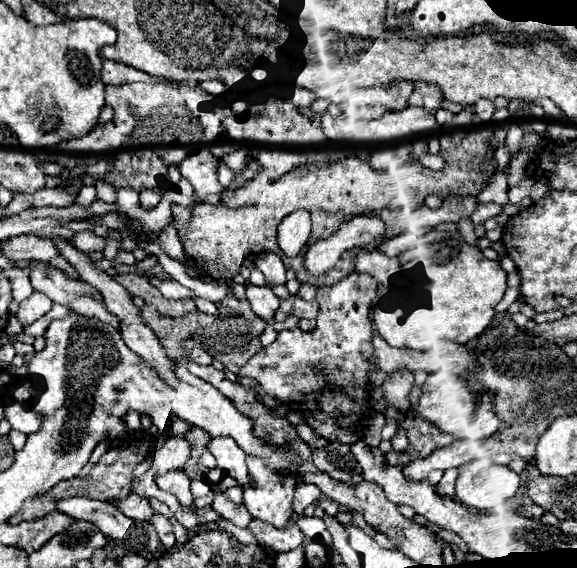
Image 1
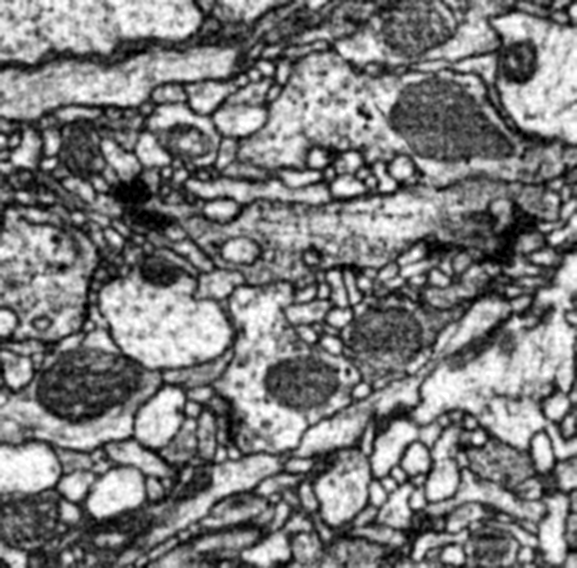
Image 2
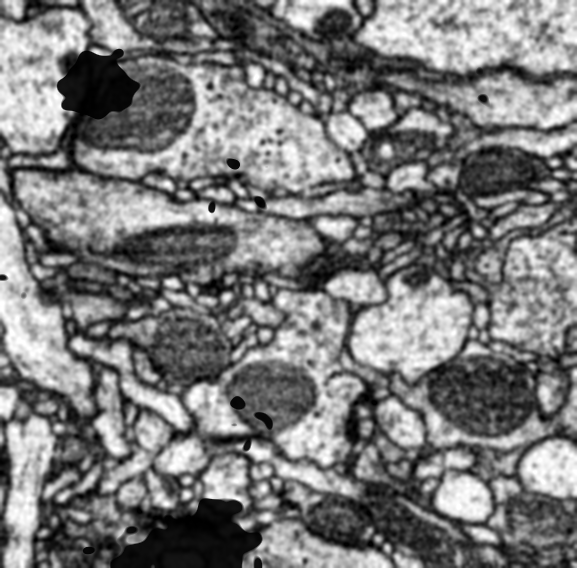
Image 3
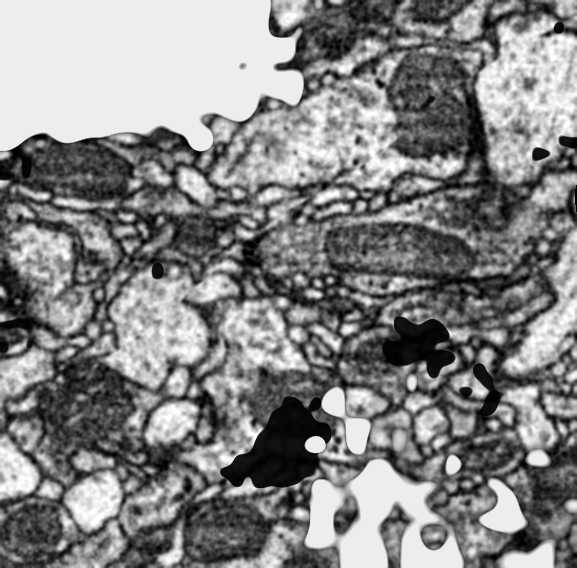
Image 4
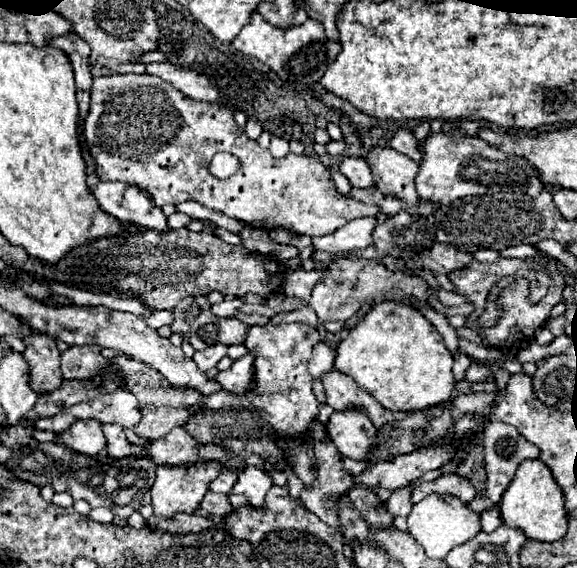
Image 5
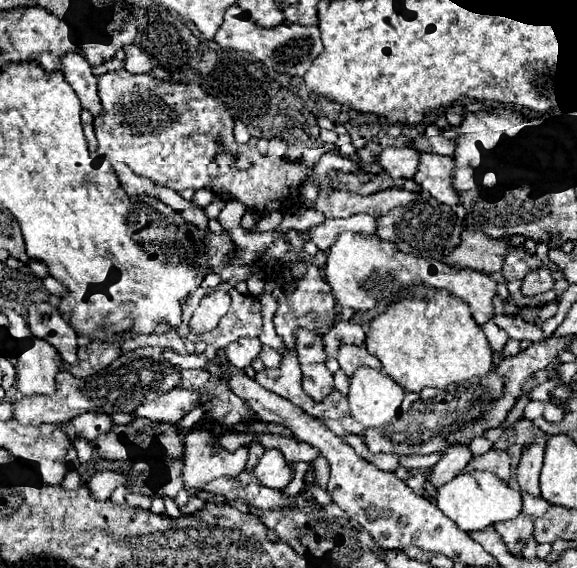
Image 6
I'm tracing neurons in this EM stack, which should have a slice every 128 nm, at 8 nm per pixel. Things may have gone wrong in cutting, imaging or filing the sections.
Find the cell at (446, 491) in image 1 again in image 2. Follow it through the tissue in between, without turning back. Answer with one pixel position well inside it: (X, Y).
(154, 492)

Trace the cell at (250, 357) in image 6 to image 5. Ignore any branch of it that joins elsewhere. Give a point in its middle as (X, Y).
(207, 360)

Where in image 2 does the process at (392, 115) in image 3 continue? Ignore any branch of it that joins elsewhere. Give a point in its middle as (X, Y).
(204, 97)

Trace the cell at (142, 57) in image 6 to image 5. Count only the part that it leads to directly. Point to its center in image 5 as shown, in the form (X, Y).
(193, 84)

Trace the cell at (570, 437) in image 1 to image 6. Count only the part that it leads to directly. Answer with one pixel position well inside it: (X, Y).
(570, 478)

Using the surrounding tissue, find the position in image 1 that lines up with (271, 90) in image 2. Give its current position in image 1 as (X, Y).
(338, 106)

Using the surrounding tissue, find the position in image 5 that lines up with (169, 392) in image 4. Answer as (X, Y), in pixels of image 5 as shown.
(362, 418)

